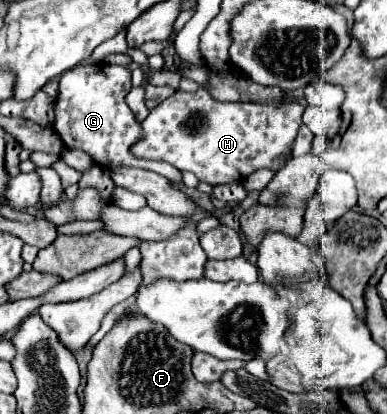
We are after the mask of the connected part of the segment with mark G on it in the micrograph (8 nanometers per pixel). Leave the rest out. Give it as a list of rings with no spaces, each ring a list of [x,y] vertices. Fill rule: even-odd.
[[[77,65],[61,75],[59,81],[59,95],[55,101],[55,131],[59,133],[61,141],[69,149],[83,149],[87,151],[97,165],[103,167],[139,167],[149,169],[171,183],[181,183],[183,175],[179,169],[165,165],[161,161],[145,161],[137,159],[129,153],[129,145],[141,137],[141,125],[137,123],[133,111],[125,103],[125,95],[131,91],[131,71],[121,65]]]

